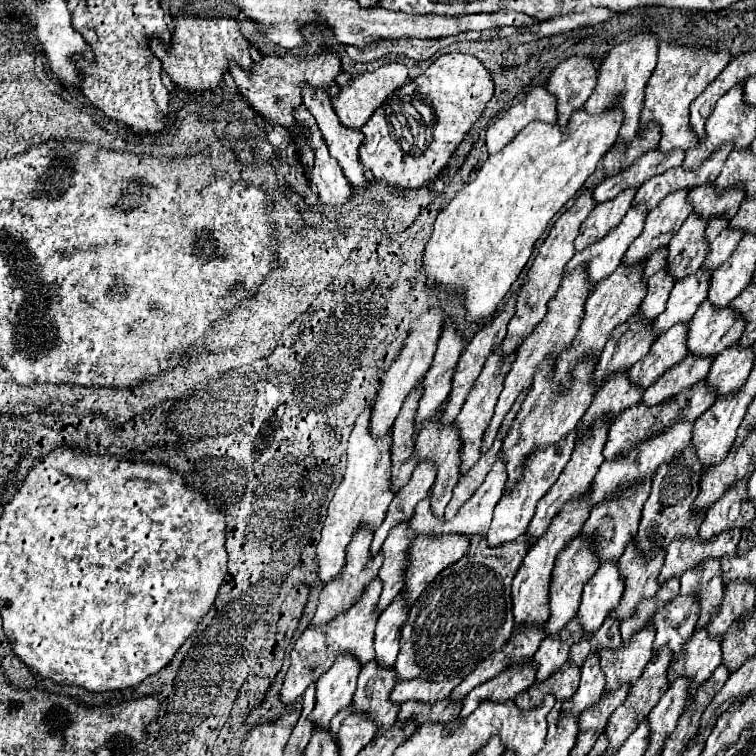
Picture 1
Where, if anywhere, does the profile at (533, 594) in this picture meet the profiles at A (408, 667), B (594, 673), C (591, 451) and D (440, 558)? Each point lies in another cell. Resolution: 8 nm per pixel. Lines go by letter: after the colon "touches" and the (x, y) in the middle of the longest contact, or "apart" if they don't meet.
A: touches (511, 587)
B: apart
C: touches (556, 515)
D: apart

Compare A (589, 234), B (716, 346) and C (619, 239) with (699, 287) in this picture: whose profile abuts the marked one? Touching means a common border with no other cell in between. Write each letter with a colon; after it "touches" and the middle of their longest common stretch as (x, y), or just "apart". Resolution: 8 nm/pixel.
A: apart
B: touches (696, 310)
C: apart

